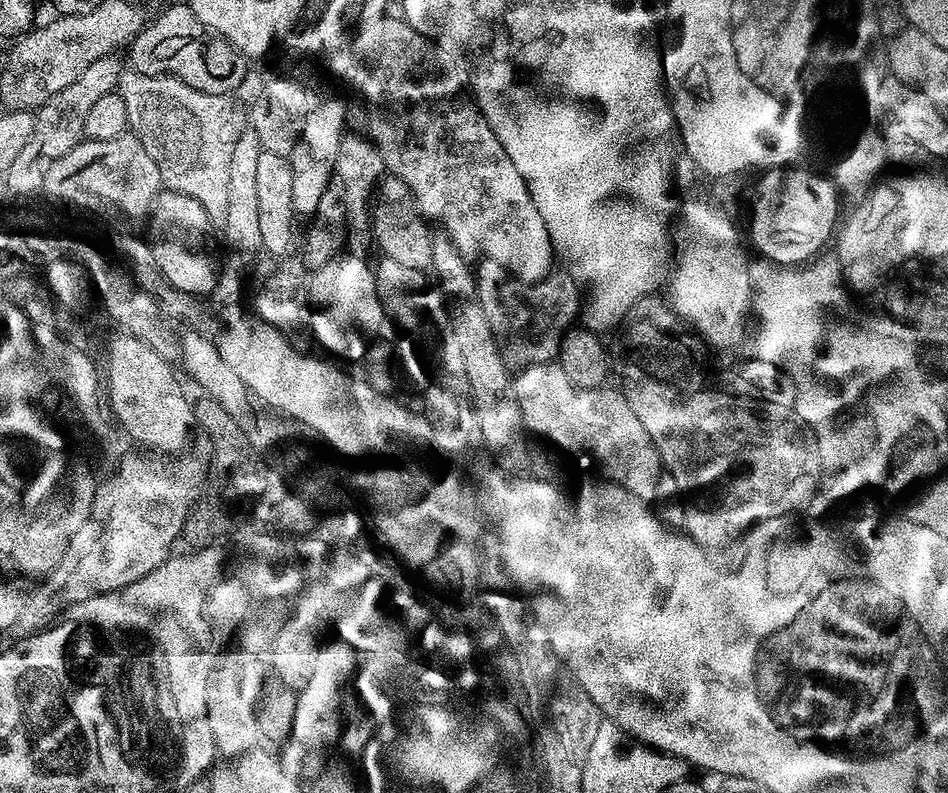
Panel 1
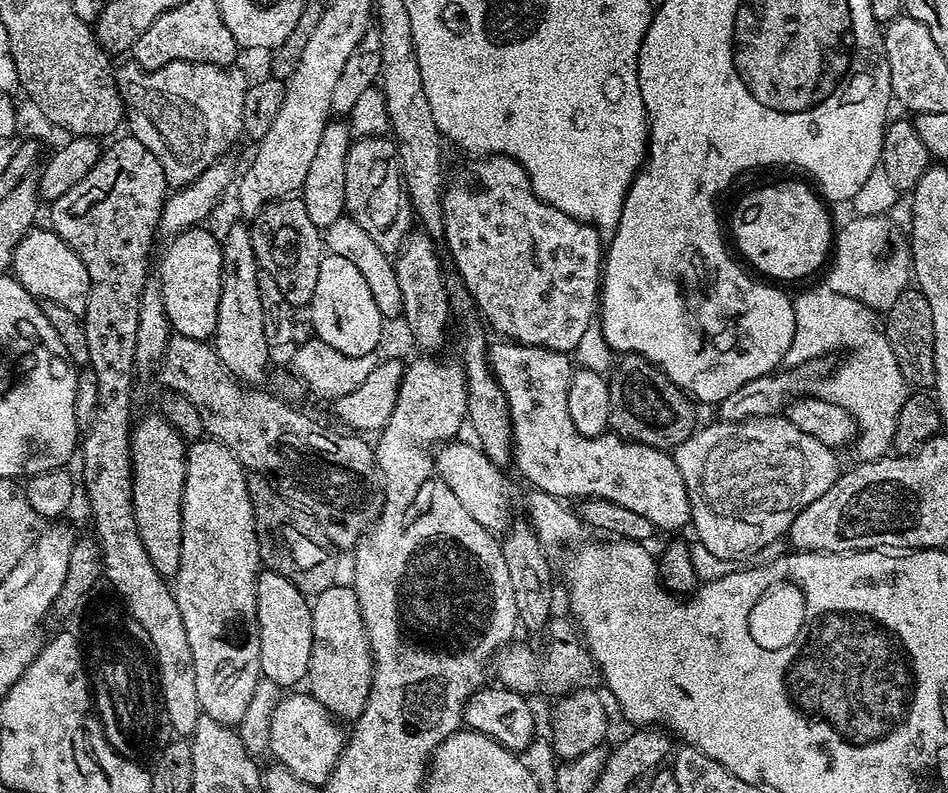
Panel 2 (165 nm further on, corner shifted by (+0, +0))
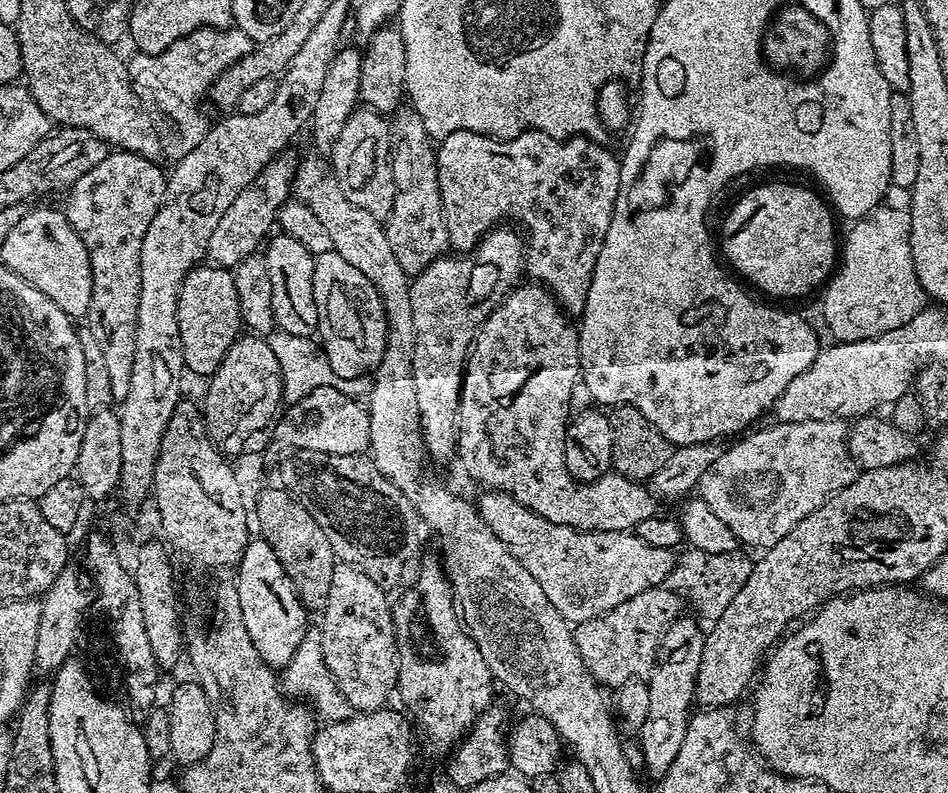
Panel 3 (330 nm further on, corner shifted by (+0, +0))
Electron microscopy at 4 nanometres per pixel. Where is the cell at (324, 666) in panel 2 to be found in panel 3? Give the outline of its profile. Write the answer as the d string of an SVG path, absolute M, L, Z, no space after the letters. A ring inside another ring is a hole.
M337 563L334 578L330 578L330 598L326 598L326 606L319 617L320 641L322 642L322 658L326 658L326 666L338 686L338 690L350 702L357 713L377 712L393 699L396 692L396 675L398 674L398 646L392 621L392 604L389 593L378 586L378 582L370 582L362 570L349 564Z

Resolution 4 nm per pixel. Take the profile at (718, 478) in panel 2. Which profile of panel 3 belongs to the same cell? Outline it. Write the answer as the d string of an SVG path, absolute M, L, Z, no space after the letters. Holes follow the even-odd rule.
M843 419L770 424L761 432L749 431L740 438L745 440L735 441L737 444L733 448L725 447L718 460L702 474L698 487L699 499L704 500L730 530L734 530L737 541L757 550L772 548L782 542L806 514L814 514L818 506L838 494L838 490L850 486L858 475L858 465L848 449L849 425Z

